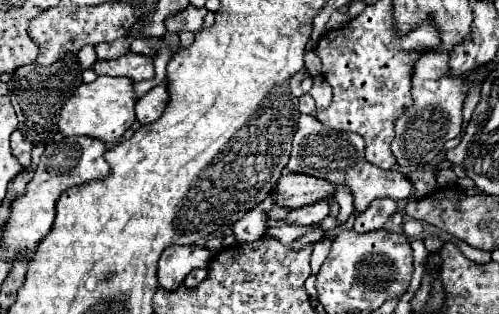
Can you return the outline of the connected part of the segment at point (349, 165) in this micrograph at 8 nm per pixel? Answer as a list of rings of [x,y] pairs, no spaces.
[[[300,115],[298,131],[292,143],[292,155],[288,161],[288,169],[294,173],[306,173],[320,179],[328,179],[334,185],[348,185],[354,195],[356,213],[364,211],[374,199],[390,197],[390,199],[406,199],[412,193],[412,183],[406,175],[398,171],[382,171],[364,159],[362,137],[358,133],[344,133],[332,127],[318,123],[312,115]]]

